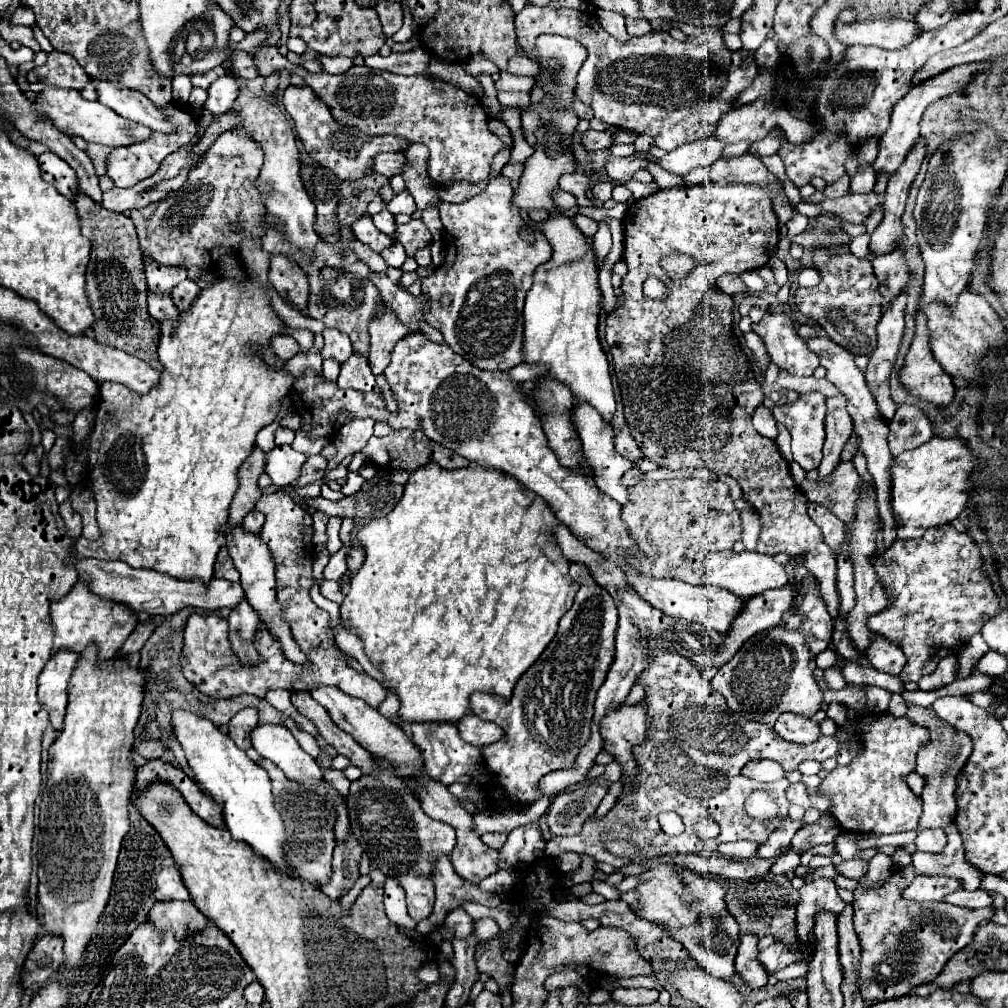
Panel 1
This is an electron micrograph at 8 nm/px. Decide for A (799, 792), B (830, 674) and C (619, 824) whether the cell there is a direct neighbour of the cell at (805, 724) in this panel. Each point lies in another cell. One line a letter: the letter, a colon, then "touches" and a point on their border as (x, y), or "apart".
A: apart
B: apart
C: touches (792, 741)

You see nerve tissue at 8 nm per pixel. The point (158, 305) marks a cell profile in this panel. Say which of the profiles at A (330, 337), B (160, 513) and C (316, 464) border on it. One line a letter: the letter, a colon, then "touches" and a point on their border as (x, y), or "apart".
A: apart
B: touches (171, 320)
C: apart

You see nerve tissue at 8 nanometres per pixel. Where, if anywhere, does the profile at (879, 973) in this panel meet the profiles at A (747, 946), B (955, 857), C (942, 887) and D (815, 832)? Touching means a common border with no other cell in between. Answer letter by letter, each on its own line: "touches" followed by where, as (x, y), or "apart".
A: apart
B: touches (915, 868)
C: touches (914, 898)
D: apart

